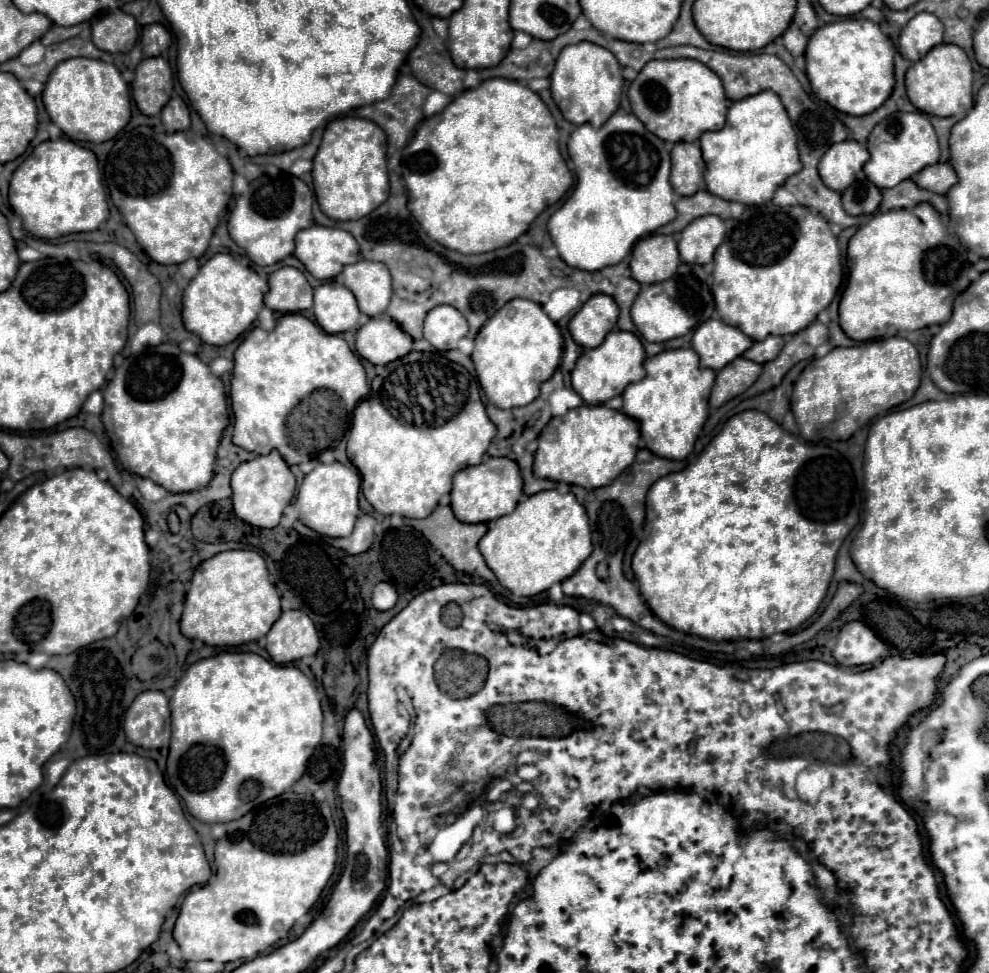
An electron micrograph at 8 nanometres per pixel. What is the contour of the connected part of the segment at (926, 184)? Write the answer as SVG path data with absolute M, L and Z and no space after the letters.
M938 162L938 164L932 164L932 166L924 168L922 172L918 172L914 176L914 182L920 188L926 188L934 194L946 194L958 182L958 176L950 164Z

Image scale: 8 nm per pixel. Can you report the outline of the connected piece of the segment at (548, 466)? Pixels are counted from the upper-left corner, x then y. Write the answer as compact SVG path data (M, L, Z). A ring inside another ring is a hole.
M582 404L564 416L552 418L538 436L533 473L538 478L566 482L582 488L602 488L612 484L632 464L640 444L640 424L620 410L604 404Z

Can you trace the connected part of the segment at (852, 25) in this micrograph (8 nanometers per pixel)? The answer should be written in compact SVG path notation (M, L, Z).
M866 18L830 22L810 36L806 48L806 74L814 94L840 112L864 116L880 108L894 88L894 44L880 26Z

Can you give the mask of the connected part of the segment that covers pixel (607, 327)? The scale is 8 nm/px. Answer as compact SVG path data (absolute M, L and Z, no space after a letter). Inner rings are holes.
M596 294L572 316L568 328L578 346L596 348L604 342L604 336L614 330L616 322L616 302L606 294Z

